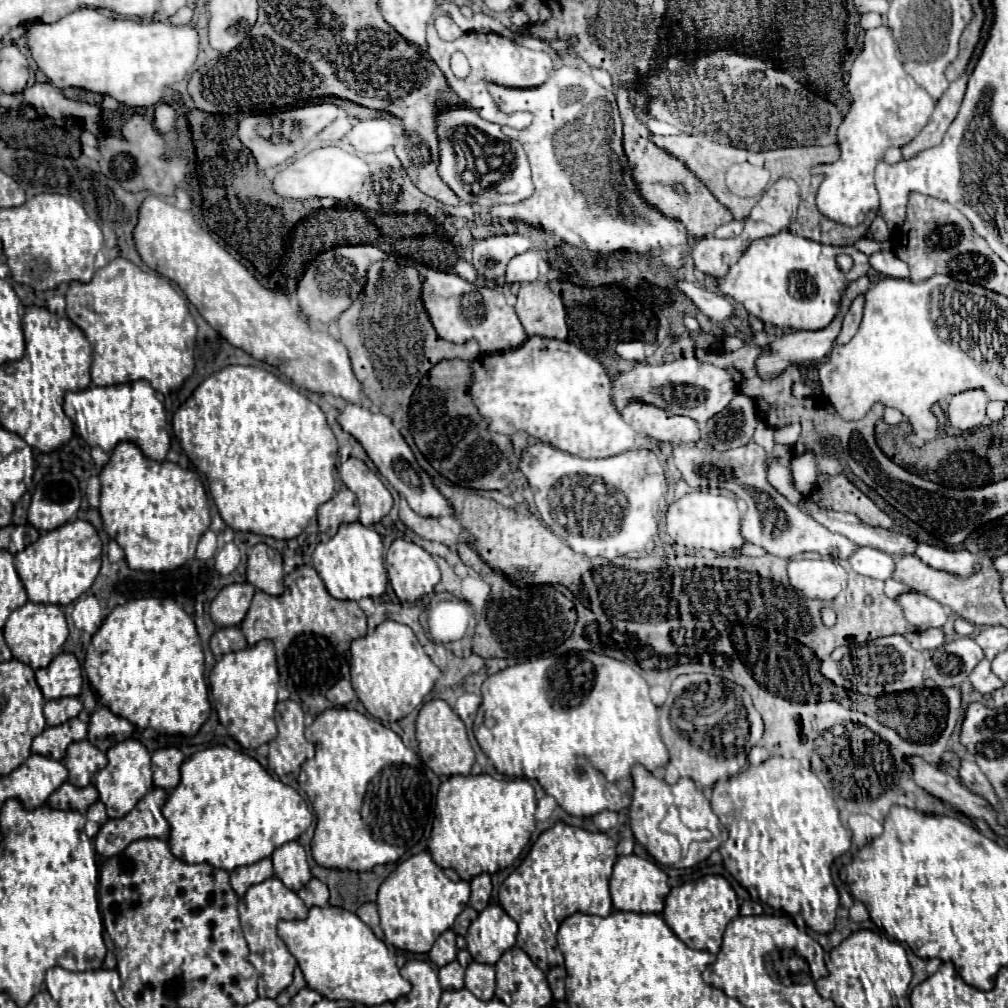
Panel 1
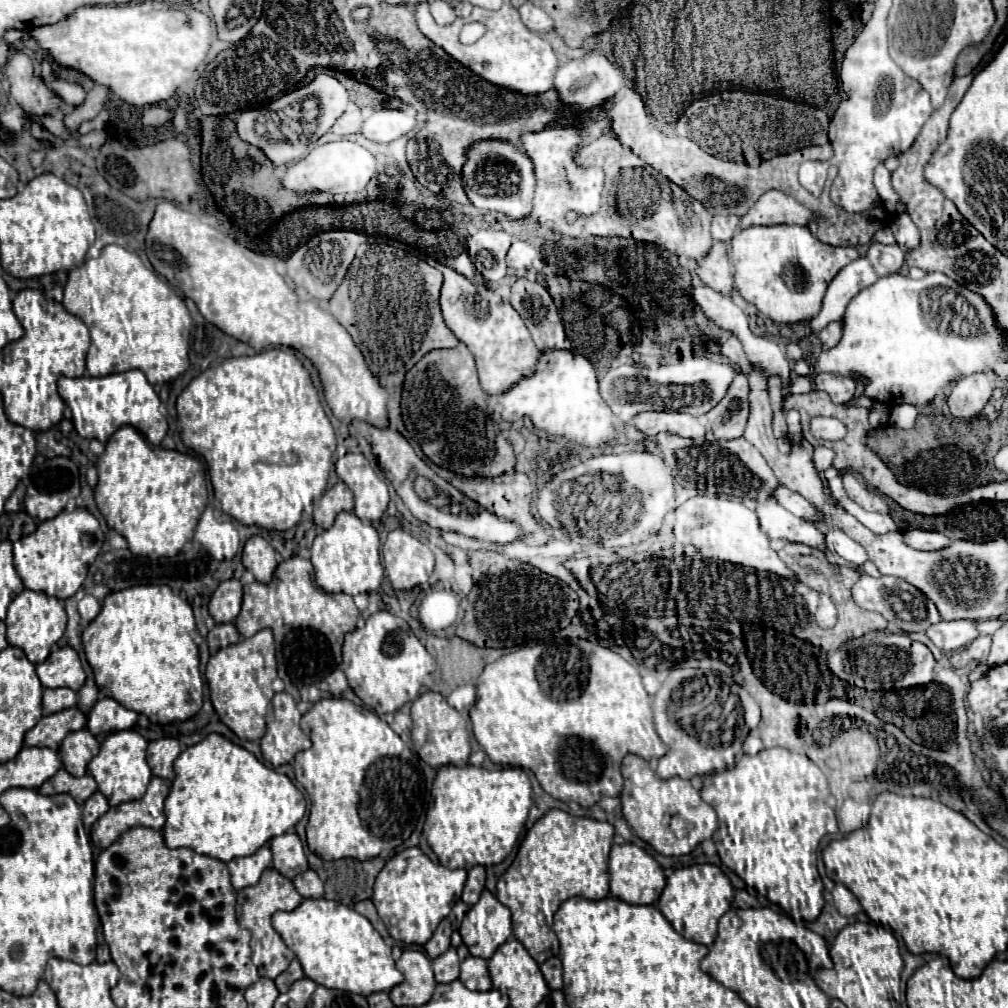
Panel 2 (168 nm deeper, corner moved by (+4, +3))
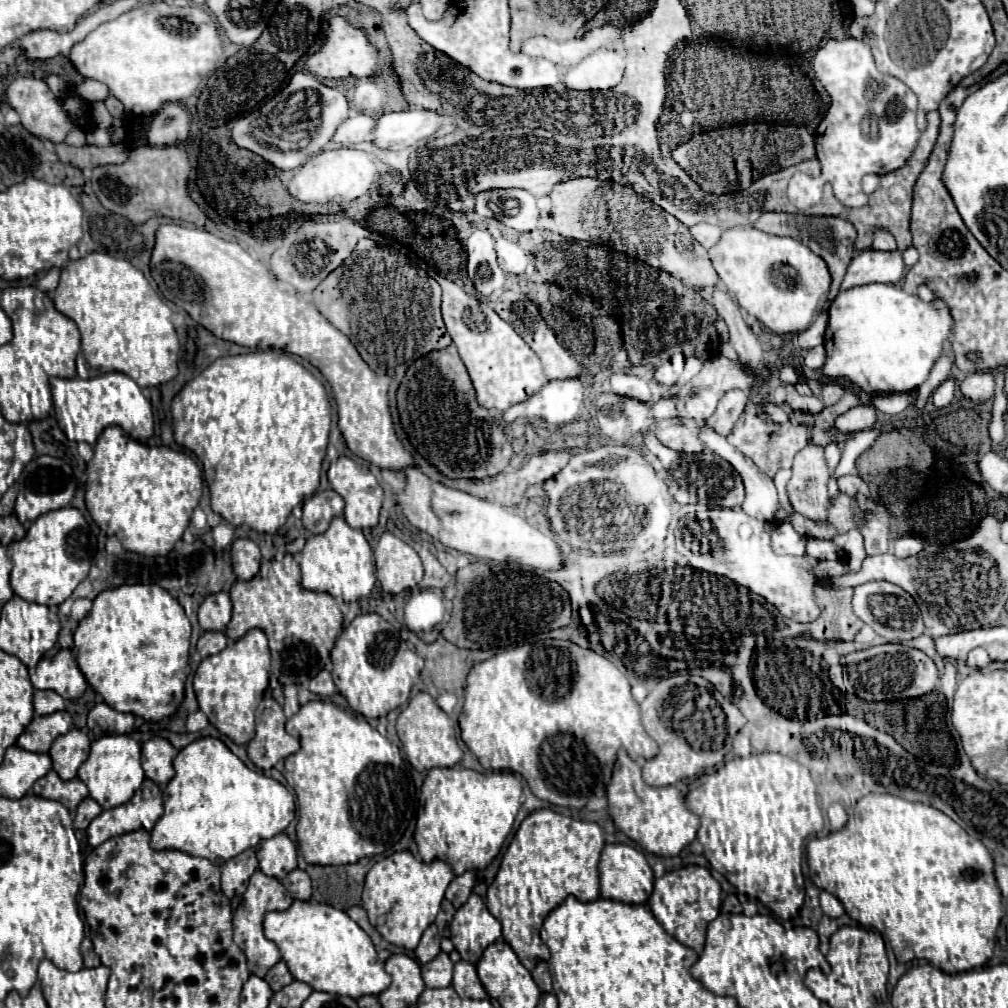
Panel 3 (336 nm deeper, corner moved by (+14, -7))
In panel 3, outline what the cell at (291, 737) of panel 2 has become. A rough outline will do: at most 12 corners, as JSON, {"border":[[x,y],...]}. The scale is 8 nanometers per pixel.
{"border":[[273,697],[259,703],[257,733],[247,745],[267,771],[299,749]]}

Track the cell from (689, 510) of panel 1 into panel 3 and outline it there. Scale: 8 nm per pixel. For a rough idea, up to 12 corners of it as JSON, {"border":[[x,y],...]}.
{"border":[[741,509],[681,519],[691,567],[797,623],[819,617],[807,557],[777,555]]}

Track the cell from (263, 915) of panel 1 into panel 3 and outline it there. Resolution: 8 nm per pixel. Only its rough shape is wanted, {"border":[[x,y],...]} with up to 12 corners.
{"border":[[251,875],[233,901],[233,941],[249,971],[265,973],[281,959],[263,935],[267,911],[285,911],[293,897],[281,881]]}

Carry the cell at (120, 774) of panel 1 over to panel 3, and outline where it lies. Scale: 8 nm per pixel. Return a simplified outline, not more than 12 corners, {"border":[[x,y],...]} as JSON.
{"border":[[129,735],[91,743],[77,775],[103,809],[127,803],[145,779]]}

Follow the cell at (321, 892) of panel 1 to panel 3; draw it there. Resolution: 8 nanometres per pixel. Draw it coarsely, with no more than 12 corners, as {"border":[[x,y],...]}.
{"border":[[293,869],[283,885],[293,899],[309,901],[311,879],[305,871]]}

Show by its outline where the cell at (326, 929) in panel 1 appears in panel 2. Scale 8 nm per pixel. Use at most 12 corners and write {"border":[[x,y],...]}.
{"border":[[303,899],[273,929],[303,973],[371,995],[403,981],[355,909]]}

